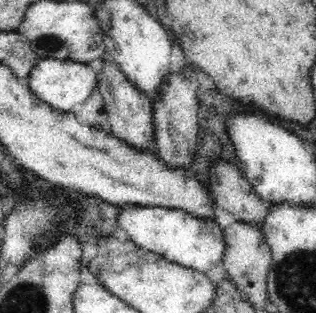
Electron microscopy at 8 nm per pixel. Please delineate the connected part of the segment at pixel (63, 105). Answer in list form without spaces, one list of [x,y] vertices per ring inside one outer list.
[[[36,59],[29,74],[28,87],[43,103],[61,112],[69,112],[77,104],[85,102],[96,90],[97,77],[88,63],[75,60]]]

